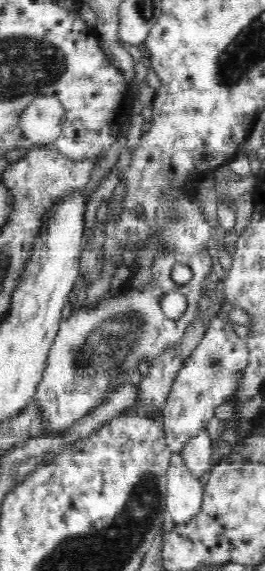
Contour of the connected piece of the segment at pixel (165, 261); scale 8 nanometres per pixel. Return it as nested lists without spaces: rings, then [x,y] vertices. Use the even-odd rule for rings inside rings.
[[[207,249],[195,254],[166,253],[162,256],[162,260],[150,266],[150,273],[152,273],[152,281],[146,289],[136,289],[136,291],[131,288],[126,289],[118,297],[105,294],[94,307],[84,305],[75,313],[72,312],[69,318],[60,322],[59,330],[46,360],[42,381],[38,383],[38,389],[34,393],[33,403],[39,409],[44,436],[65,436],[75,421],[84,417],[86,413],[90,413],[90,409],[94,409],[107,397],[107,391],[114,389],[107,387],[110,381],[114,381],[114,377],[118,377],[120,373],[134,371],[140,367],[140,361],[152,363],[166,349],[180,343],[190,323],[202,314],[202,301],[208,295],[206,283],[208,275],[212,273],[212,259]],[[178,264],[187,265],[192,270],[193,276],[186,284],[176,284],[170,278],[170,272],[174,269],[174,265]],[[172,291],[182,293],[188,299],[188,307],[180,319],[168,319],[160,306],[160,299]]]

